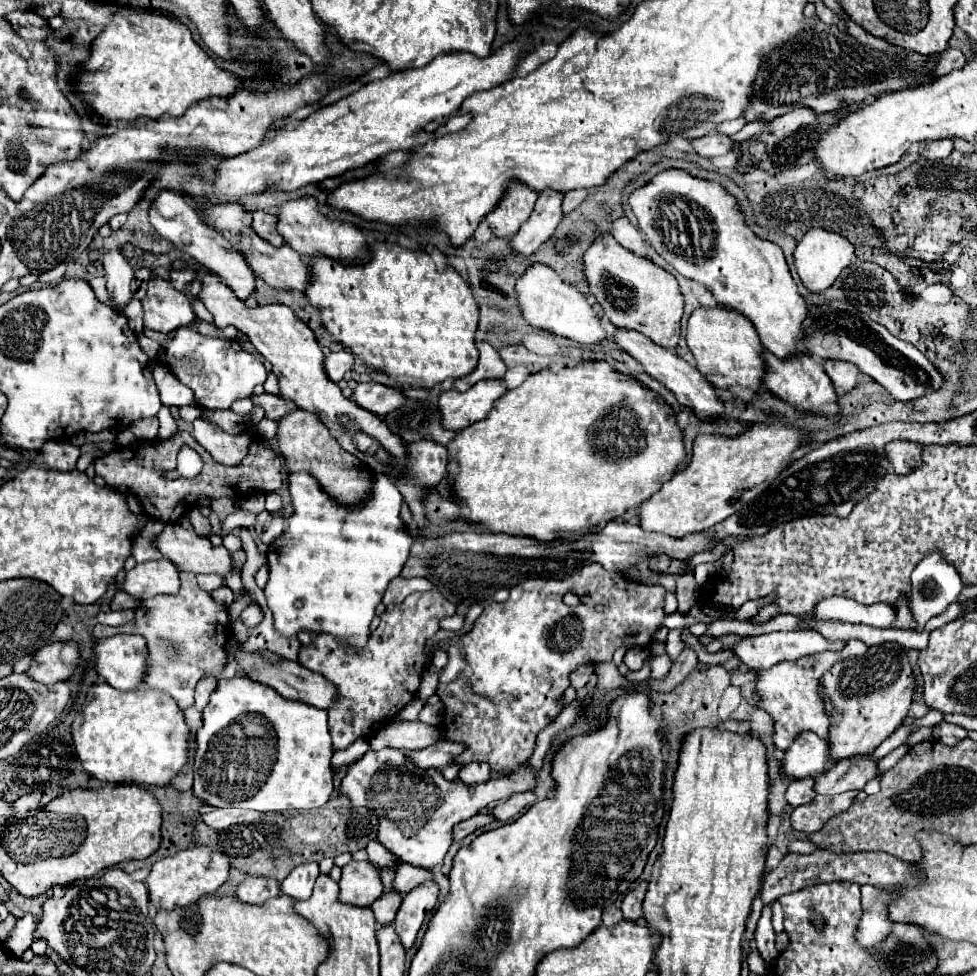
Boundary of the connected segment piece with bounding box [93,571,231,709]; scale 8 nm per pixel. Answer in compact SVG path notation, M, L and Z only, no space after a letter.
M181 575L181 589L177 595L157 595L143 601L135 609L135 619L121 627L95 625L95 639L111 637L117 633L137 633L143 635L149 647L149 673L147 685L169 693L177 699L181 709L193 705L195 685L203 675L219 675L227 659L229 641L229 613L225 607L213 601L213 597L197 585L195 575Z

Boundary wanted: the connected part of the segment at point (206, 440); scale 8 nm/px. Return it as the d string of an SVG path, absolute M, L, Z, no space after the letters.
M201 417L193 421L193 427L193 437L211 453L217 463L229 467L236 466L247 455L247 445L253 429L247 429L239 435L229 435Z

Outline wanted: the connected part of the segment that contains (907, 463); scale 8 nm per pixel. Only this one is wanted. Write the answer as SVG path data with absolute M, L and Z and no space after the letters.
M893 441L887 445L887 455L889 455L889 461L891 461L895 473L907 475L915 467L919 467L923 447L919 443L911 443L911 441Z

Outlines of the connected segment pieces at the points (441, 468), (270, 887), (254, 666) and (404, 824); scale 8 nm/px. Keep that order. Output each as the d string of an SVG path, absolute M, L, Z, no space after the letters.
M429 439L417 441L417 443L409 443L409 467L405 471L405 475L397 481L397 487L403 495L403 501L411 507L413 519L415 517L423 517L425 521L425 509L421 505L423 499L423 491L435 487L443 477L447 477L447 463L449 463L449 455L447 455L447 447L441 443L431 443Z
M245 879L237 887L237 899L243 903L265 903L279 893L279 883L275 879Z
M233 637L229 641L229 645L235 647L235 659L239 661L241 671L249 673L255 681L261 681L261 683L273 687L285 699L297 699L297 701L303 701L303 703L313 705L313 707L319 707L319 709L329 709L335 703L335 699L339 699L339 695L335 695L335 685L333 683L329 683L327 679L323 679L323 675L305 669L297 661L287 661L285 659L285 661L281 661L277 665L271 665L271 663L263 661L257 653L243 653L241 651L241 645Z
M385 747L381 751L369 749L361 759L347 767L345 777L337 789L337 795L349 797L351 807L367 807L377 813L379 819L379 843L383 843L399 861L435 869L441 867L445 853L453 843L453 827L487 809L495 801L509 799L515 793L533 791L537 785L537 771L529 761L519 769L489 779L479 785L467 785L461 779L447 781L441 771L419 771L407 753L401 749Z

